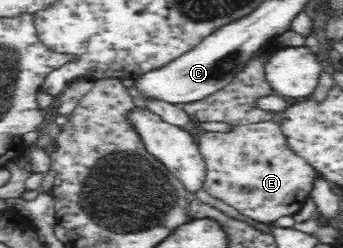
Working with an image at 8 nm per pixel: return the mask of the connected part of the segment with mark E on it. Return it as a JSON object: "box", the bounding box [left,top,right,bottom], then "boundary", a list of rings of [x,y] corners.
{"box":[197,119,316,223],"boundary":[[[275,119],[233,126],[231,133],[205,131],[197,139],[197,147],[206,163],[203,189],[255,221],[273,223],[278,217],[293,216],[309,197],[316,180],[314,167],[289,148]]]}

